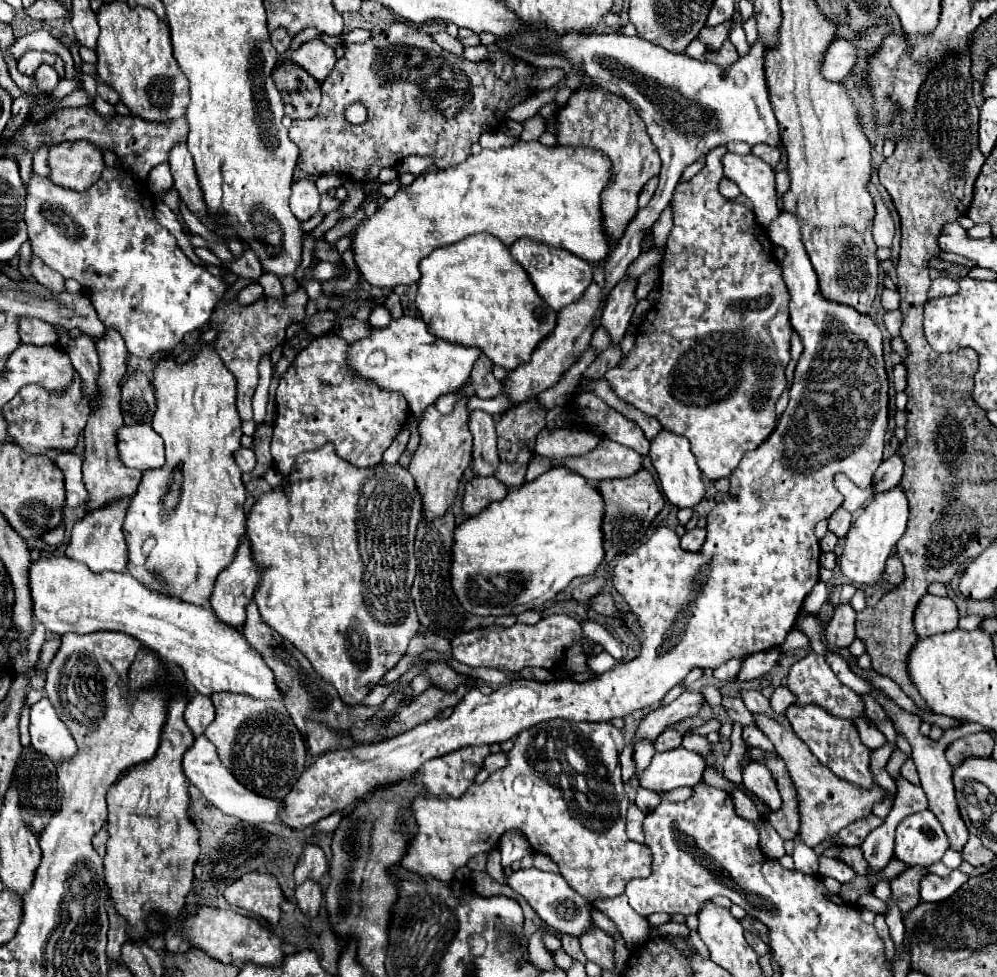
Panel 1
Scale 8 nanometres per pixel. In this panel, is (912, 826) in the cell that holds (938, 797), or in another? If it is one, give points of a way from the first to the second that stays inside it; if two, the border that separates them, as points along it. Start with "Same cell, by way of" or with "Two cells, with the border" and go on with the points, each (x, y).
Two cells, with the border (928, 808), (935, 814), (935, 817), (937, 817), (939, 823), (942, 825), (943, 831), (945, 831), (945, 833), (947, 834), (950, 848)

